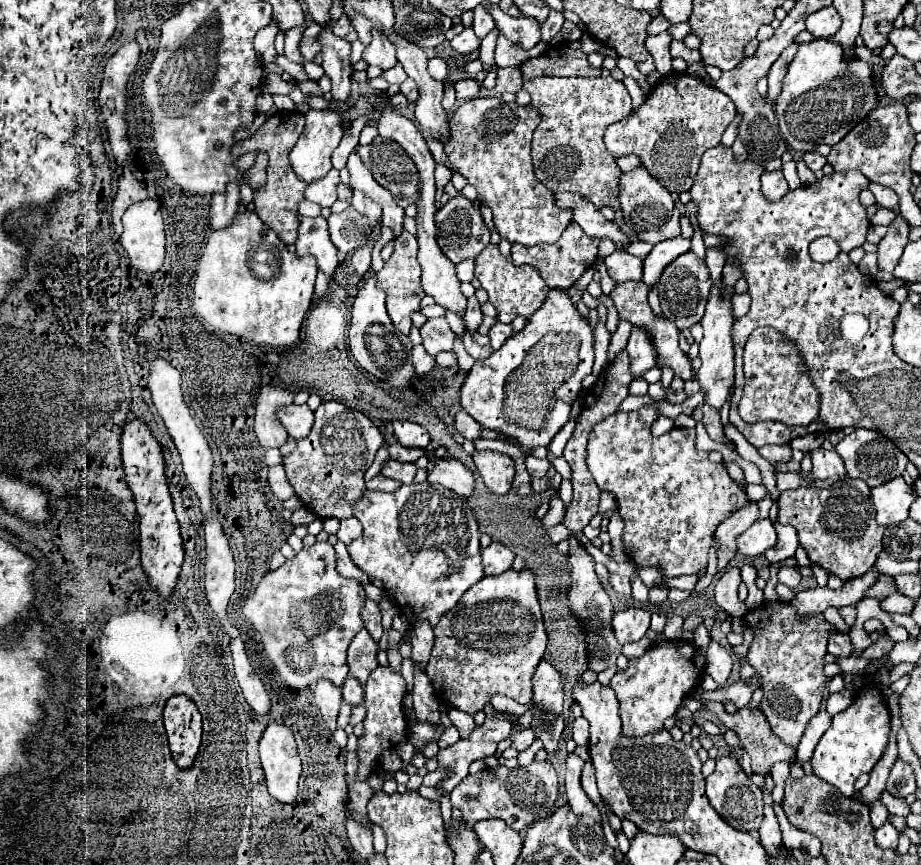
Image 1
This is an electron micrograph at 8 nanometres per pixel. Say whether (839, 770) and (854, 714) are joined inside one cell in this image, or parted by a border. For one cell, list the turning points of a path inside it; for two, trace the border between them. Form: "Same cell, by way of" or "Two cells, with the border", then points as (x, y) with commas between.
Same cell, by way of (854, 753)

